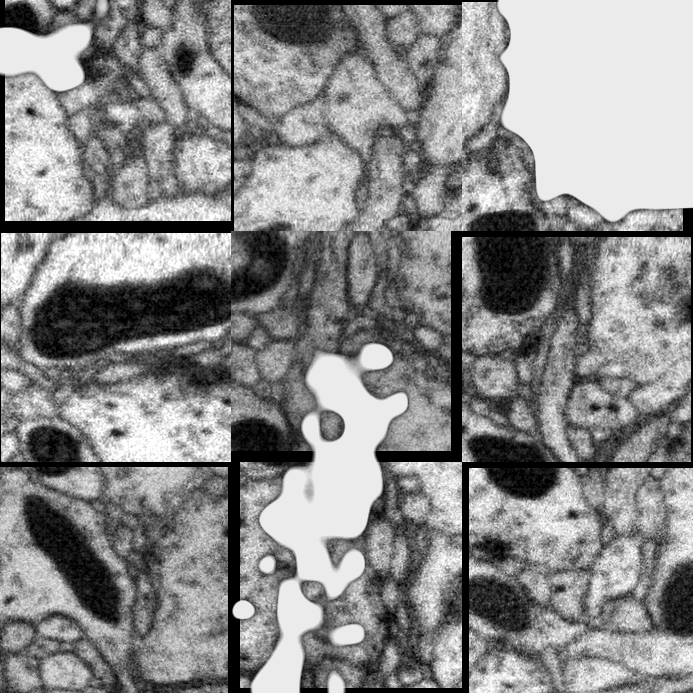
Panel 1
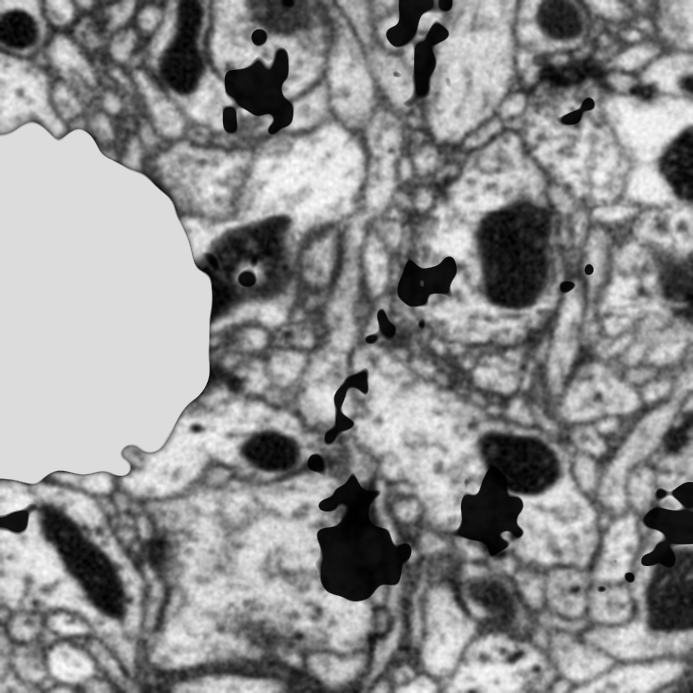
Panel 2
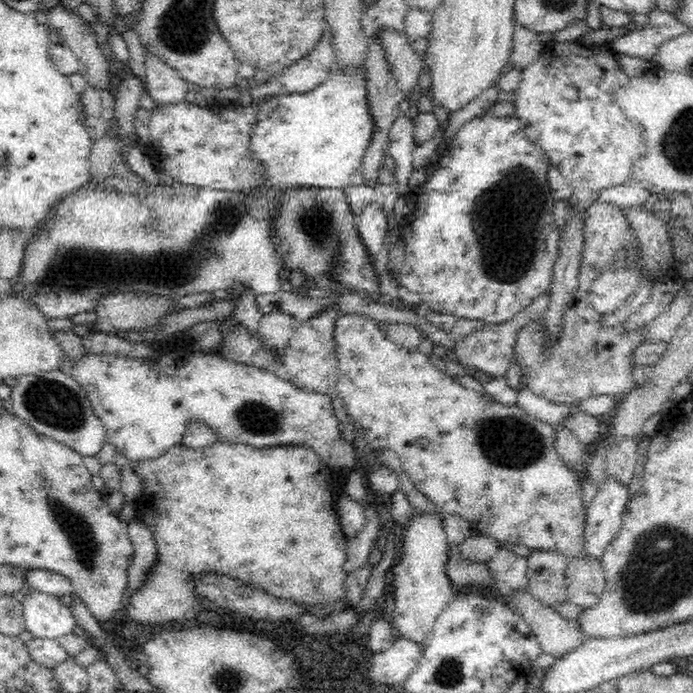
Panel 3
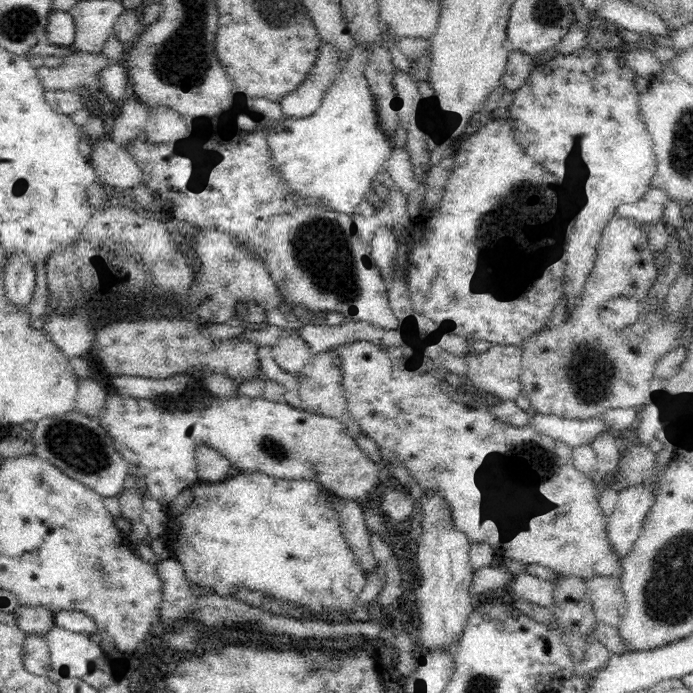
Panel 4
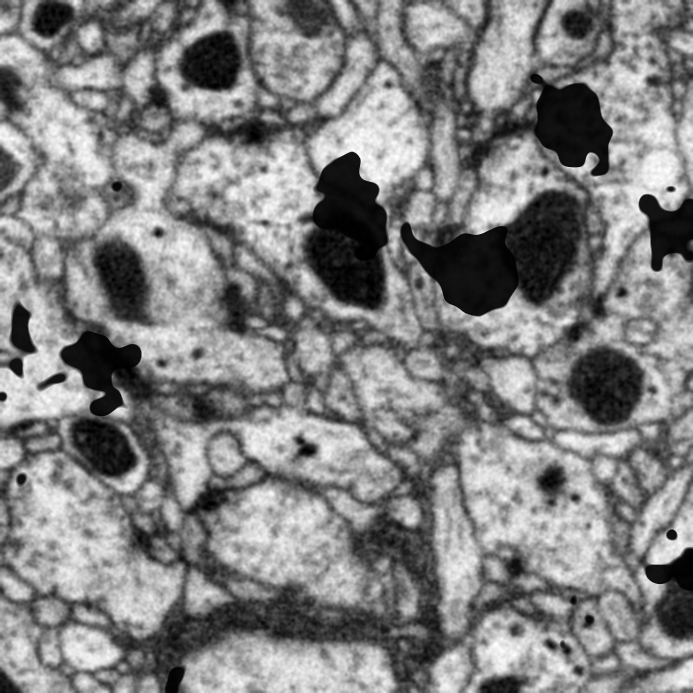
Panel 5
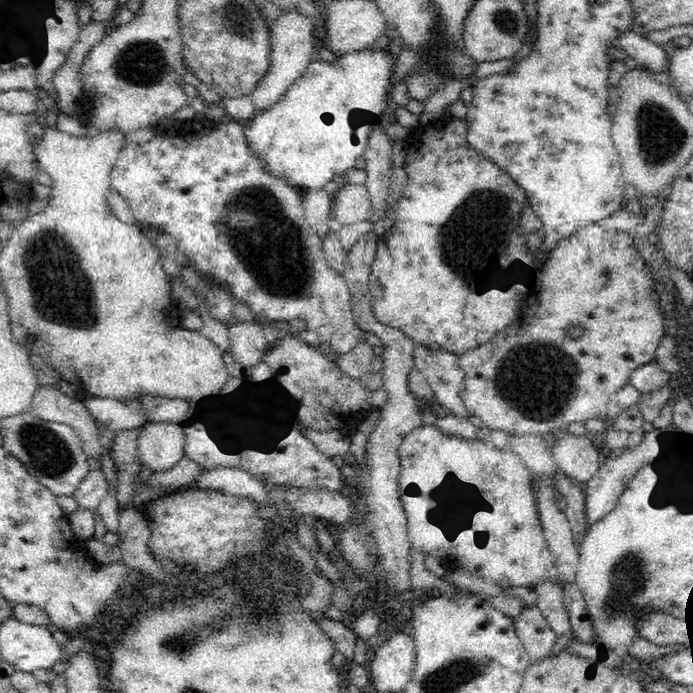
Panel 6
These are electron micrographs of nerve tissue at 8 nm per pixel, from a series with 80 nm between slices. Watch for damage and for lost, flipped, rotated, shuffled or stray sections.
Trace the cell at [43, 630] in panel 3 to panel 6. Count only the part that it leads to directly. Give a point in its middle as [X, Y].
[26, 648]

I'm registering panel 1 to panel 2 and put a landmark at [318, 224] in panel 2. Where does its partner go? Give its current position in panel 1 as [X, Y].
[320, 228]

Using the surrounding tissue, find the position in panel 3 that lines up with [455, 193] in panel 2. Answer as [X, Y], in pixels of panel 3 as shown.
[451, 169]

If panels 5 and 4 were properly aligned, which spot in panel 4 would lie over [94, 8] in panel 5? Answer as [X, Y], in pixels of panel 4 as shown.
[61, 10]

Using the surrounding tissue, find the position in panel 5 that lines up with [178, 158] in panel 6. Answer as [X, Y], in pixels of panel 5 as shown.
[245, 157]

